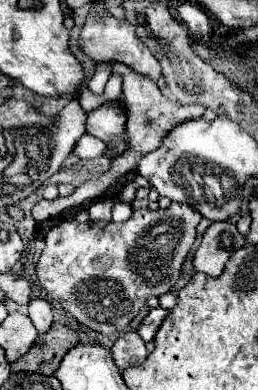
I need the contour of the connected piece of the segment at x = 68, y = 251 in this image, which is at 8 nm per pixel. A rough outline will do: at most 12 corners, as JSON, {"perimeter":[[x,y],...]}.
{"perimeter":[[202,216],[64,220],[40,286],[100,334],[120,334],[176,280]]}

